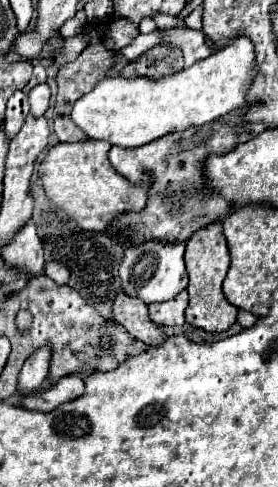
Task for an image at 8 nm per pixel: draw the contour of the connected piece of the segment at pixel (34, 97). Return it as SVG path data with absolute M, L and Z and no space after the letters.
M38 84L28 92L28 104L30 104L30 114L42 116L48 110L48 100L50 100L50 88L48 84Z

